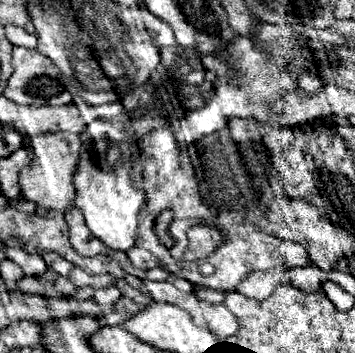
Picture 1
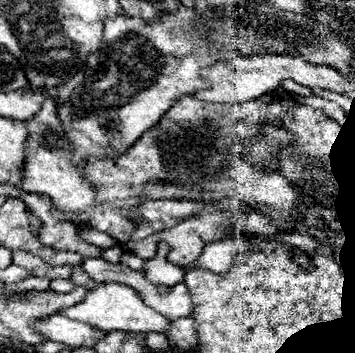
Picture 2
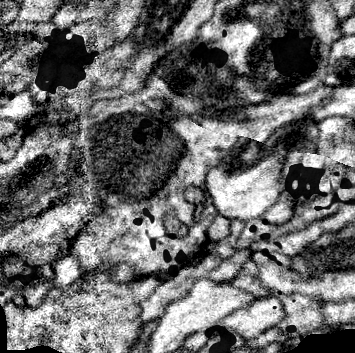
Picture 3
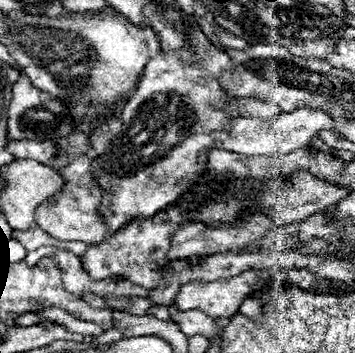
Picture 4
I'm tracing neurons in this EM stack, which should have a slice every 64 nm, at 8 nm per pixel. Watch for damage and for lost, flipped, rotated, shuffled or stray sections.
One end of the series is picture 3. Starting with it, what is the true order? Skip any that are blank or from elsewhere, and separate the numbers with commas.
3, 1, 2, 4

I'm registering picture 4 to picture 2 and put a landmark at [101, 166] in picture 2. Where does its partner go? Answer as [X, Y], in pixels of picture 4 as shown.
[141, 219]

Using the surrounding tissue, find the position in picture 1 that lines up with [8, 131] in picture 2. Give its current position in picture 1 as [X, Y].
[57, 141]

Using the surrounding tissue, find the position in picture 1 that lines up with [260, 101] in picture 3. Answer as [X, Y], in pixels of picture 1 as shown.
[134, 106]

